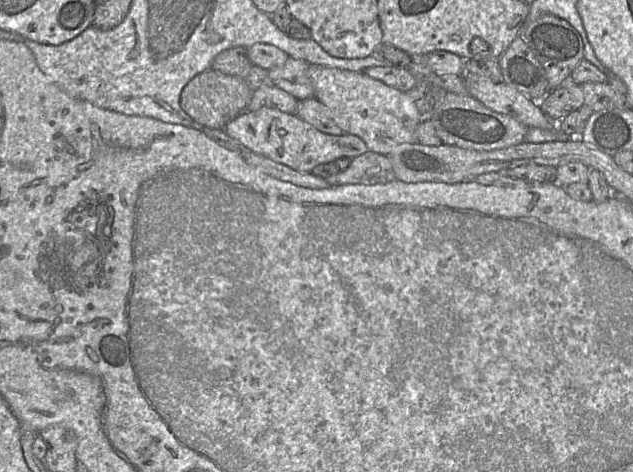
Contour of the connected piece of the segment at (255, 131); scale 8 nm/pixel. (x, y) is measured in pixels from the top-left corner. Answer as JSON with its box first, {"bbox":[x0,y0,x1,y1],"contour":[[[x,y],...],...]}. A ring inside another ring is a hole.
{"bbox":[224,107,369,173],"contour":[[[270,107],[243,111],[226,124],[224,131],[251,151],[303,173],[311,173],[319,164],[334,162],[341,157],[355,158],[369,151],[366,143],[356,135],[327,134],[303,121],[296,114],[288,114]]]}

